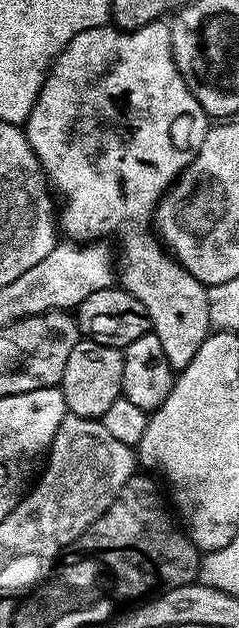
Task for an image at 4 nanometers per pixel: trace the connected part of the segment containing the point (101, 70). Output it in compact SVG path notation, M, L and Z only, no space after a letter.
M159 21L144 25L135 31L121 31L119 27L107 25L84 29L82 35L71 37L68 45L61 47L57 59L52 61L49 72L44 77L42 91L36 93L36 105L28 113L24 130L30 152L36 155L36 161L42 163L42 172L51 188L56 189L57 202L59 204L66 203L66 211L59 210L56 215L59 236L72 237L73 242L84 244L91 242L92 237L118 235L119 241L122 242L120 287L132 297L136 297L136 301L140 301L140 305L144 305L144 309L148 309L152 333L156 337L160 337L160 345L164 345L164 353L168 357L170 366L175 369L186 367L188 361L192 361L196 349L200 349L200 345L212 331L208 317L208 297L206 296L208 288L205 283L196 281L196 277L192 277L192 273L188 273L188 269L181 267L178 260L164 250L163 244L151 232L151 236L146 232L146 226L151 226L152 216L158 210L158 202L162 200L162 196L170 190L174 180L182 174L182 170L194 160L200 145L204 145L204 137L208 130L208 117L204 113L200 101L196 101L196 97L188 89L184 77L180 77L180 73L176 69L172 57L169 26L165 22Z

